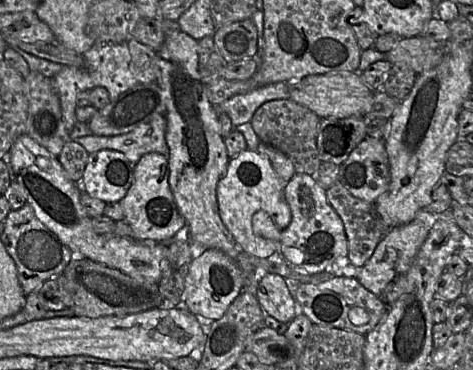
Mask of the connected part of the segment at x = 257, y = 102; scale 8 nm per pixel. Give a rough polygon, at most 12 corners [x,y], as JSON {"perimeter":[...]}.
{"perimeter":[[288,83],[235,95],[215,108],[234,129],[251,122],[264,103],[289,99]]}

